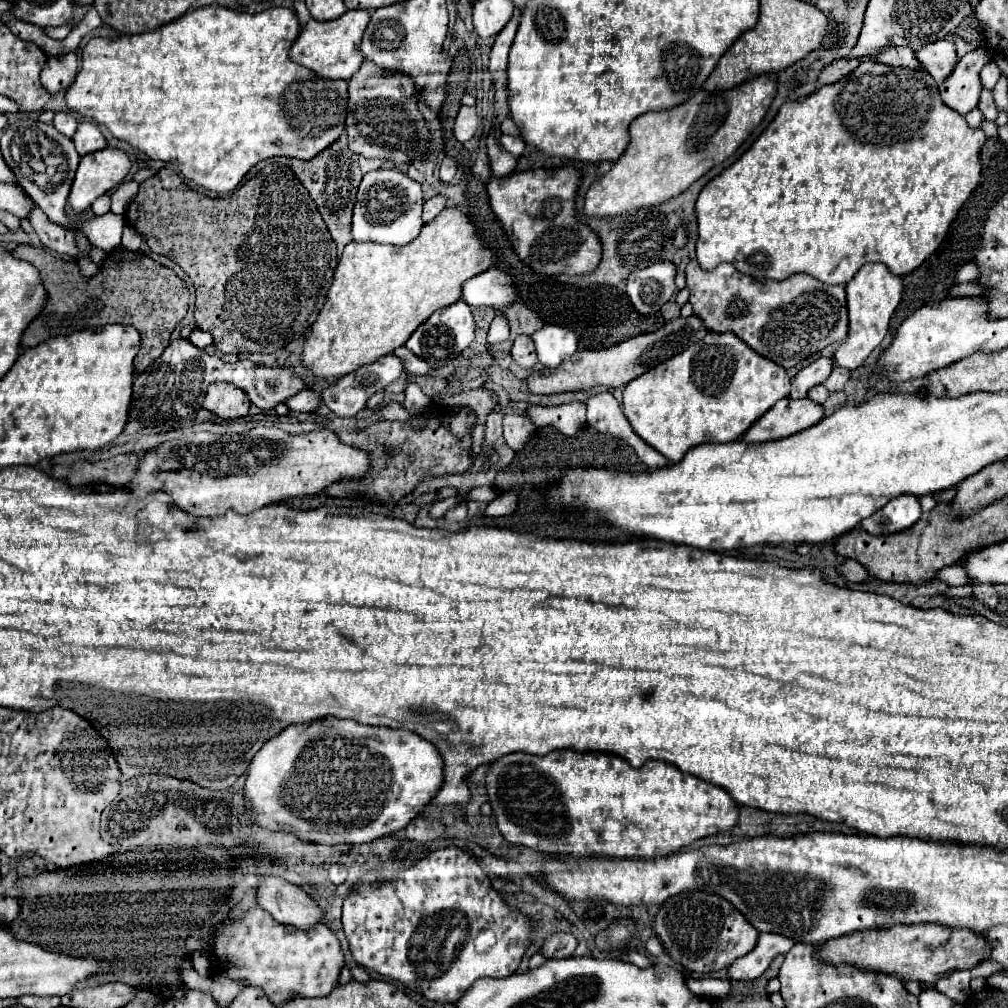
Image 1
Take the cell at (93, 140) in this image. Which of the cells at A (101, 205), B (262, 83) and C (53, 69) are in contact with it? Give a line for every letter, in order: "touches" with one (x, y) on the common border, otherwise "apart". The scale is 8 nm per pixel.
A: apart
B: touches (91, 121)
C: apart

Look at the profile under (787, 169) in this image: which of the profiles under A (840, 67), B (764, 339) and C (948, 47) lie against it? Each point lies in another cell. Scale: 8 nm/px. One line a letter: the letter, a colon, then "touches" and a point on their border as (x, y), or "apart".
A: touches (841, 77)
B: touches (765, 279)
C: touches (930, 74)

